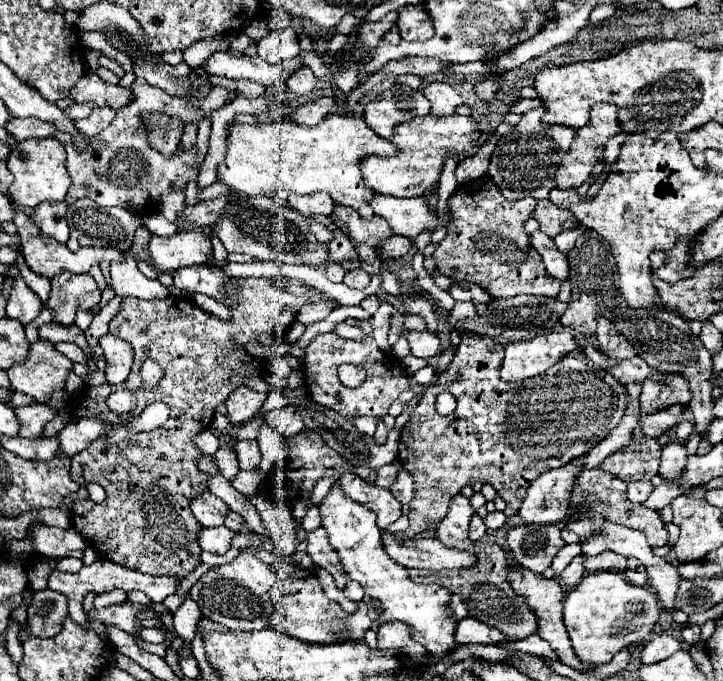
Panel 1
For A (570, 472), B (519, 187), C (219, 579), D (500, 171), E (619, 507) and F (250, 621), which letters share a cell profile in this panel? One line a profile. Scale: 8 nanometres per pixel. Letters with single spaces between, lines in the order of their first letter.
A
B D
C F
E

